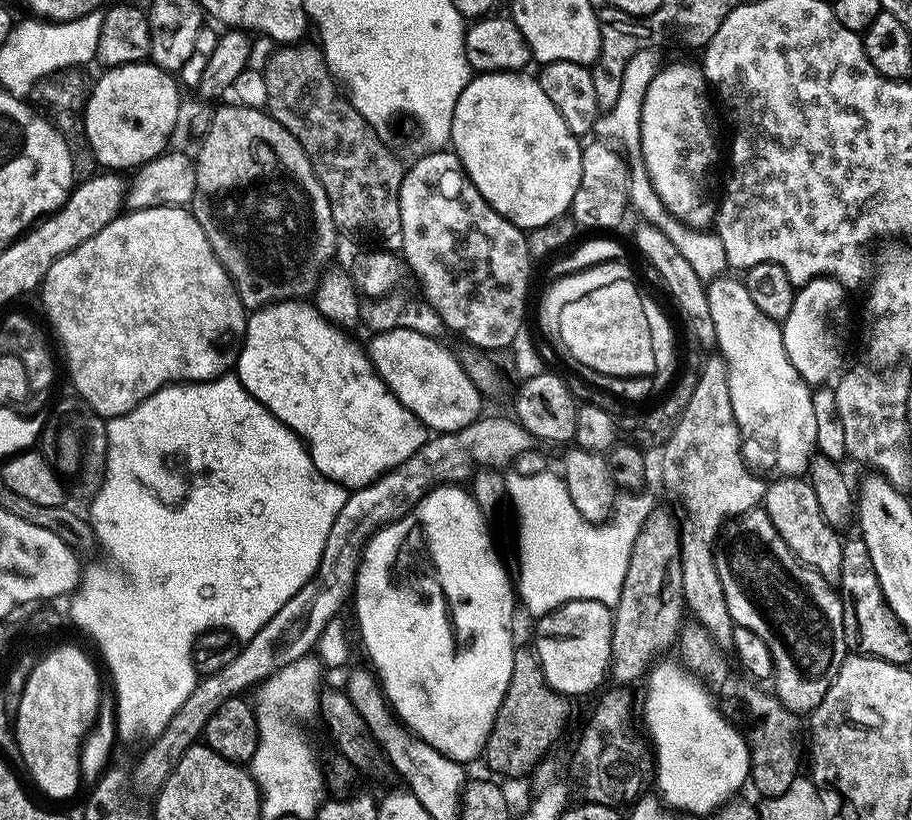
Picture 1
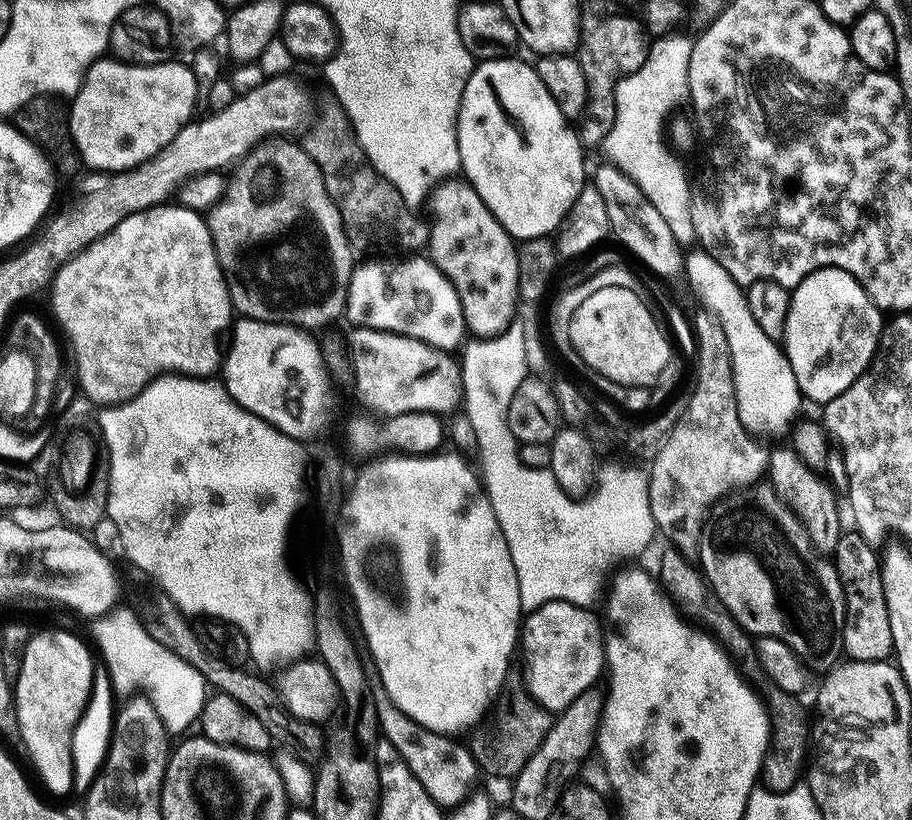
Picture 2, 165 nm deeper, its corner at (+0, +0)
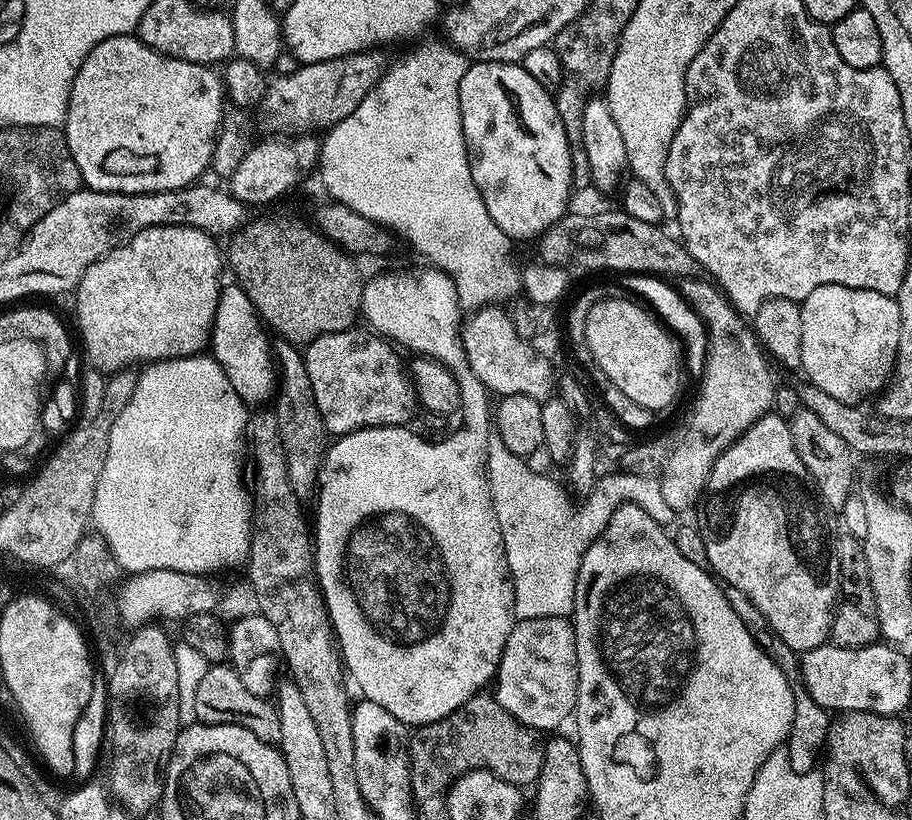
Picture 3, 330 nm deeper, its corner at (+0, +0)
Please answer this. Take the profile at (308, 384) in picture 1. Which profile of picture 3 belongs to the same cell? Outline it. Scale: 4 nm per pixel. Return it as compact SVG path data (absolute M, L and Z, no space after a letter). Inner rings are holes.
M235 282L225 283L220 289L218 306L216 307L214 322L212 323L210 352L214 359L222 366L226 378L230 378L230 386L234 386L236 393L249 406L267 405L264 403L267 400L269 403L273 399L274 393L278 388L278 368L274 363L274 348L270 340L268 344L267 335L269 336L269 333L266 331L265 325L260 317L256 315L256 308L253 306L250 297L244 293L243 288Z

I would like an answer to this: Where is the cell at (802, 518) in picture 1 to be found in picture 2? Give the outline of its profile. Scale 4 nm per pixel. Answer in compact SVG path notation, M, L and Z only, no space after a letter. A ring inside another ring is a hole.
M784 446L784 448L772 448L768 453L768 466L766 469L767 475L770 477L772 486L780 493L782 499L784 499L789 508L799 516L800 521L804 523L804 528L808 532L808 536L812 540L812 545L815 548L819 548L821 553L831 553L838 546L838 538L842 531L842 525L840 525L840 504L838 501L838 495L831 483L823 475L819 476L817 469L808 461L803 460L797 452L790 446Z

